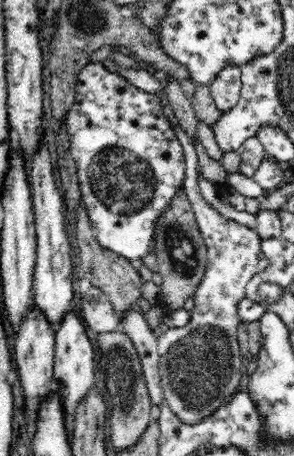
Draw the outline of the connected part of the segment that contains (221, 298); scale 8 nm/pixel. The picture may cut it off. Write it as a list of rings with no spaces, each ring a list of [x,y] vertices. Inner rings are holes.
[[[120,68],[115,73],[160,99],[164,114],[170,120],[176,138],[184,149],[186,178],[183,190],[196,215],[199,232],[207,247],[207,265],[204,276],[194,291],[194,308],[189,311],[189,321],[180,328],[165,328],[157,337],[159,373],[165,402],[182,423],[196,424],[206,416],[214,414],[217,408],[224,406],[231,396],[240,390],[238,386],[244,374],[244,366],[237,339],[238,324],[242,321],[238,313],[238,304],[247,298],[245,288],[251,278],[264,272],[269,260],[262,252],[263,241],[256,231],[222,216],[202,197],[195,146],[188,133],[178,123],[167,100],[164,84],[155,77],[155,72],[145,68]]]

